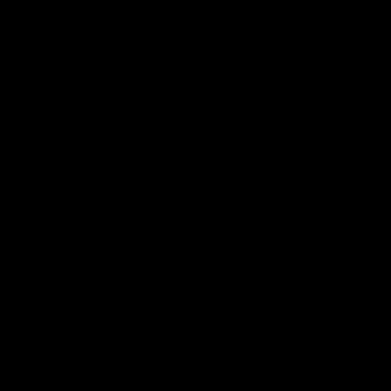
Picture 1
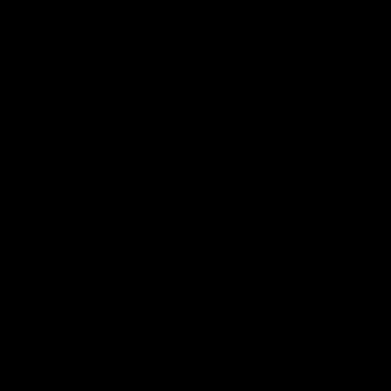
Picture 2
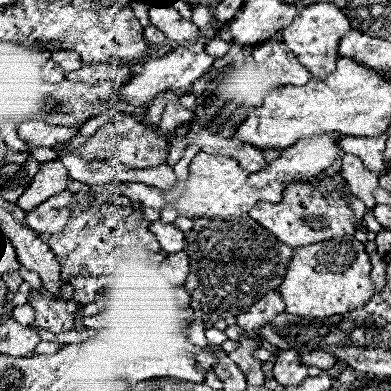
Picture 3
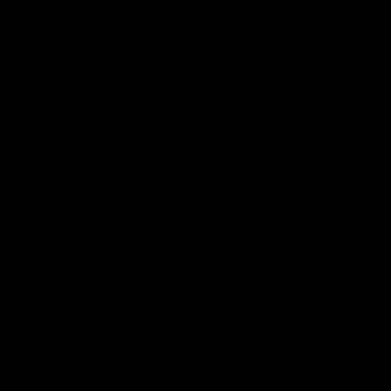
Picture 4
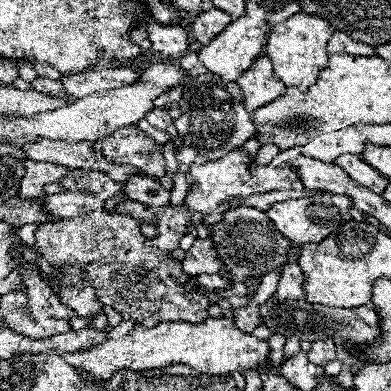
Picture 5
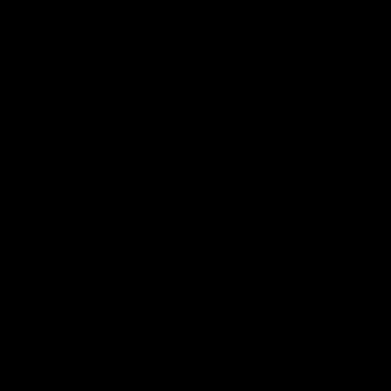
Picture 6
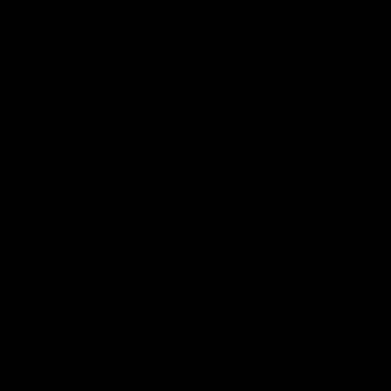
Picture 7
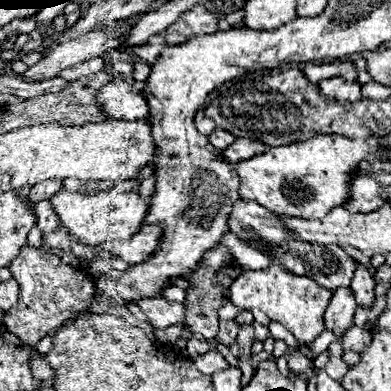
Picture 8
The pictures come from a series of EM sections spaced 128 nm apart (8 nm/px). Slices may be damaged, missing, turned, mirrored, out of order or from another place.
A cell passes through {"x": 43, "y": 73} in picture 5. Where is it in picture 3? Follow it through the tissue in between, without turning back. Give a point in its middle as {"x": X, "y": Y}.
{"x": 71, "y": 61}

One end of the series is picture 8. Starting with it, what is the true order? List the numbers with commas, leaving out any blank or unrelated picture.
8, 3, 5

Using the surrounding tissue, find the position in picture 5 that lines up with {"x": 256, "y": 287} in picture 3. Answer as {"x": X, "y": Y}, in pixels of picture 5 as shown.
{"x": 272, "y": 279}

